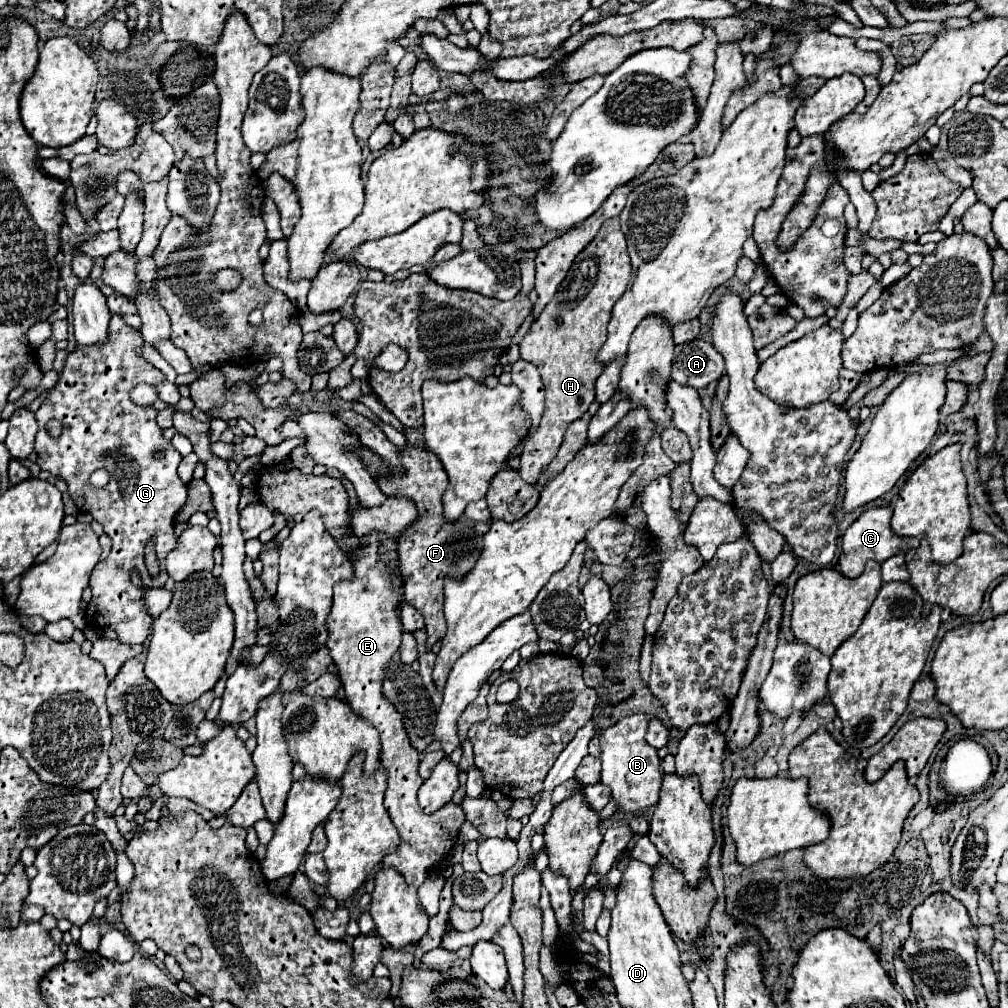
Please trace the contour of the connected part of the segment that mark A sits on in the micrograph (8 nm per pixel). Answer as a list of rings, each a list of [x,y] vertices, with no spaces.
[[[693,339],[675,347],[671,379],[679,385],[703,389],[711,381],[717,381],[725,371],[723,357],[715,347],[703,339]]]

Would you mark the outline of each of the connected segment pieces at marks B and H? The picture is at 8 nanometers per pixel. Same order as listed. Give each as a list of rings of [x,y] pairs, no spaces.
[[[637,713],[623,717],[615,725],[607,727],[599,735],[599,747],[601,747],[601,781],[605,787],[611,789],[611,801],[617,805],[619,813],[639,813],[659,799],[659,787],[661,787],[661,759],[657,755],[655,747],[649,747],[645,733],[647,733],[647,715]]]
[[[611,217],[601,225],[597,237],[575,257],[559,293],[551,303],[547,303],[539,319],[531,325],[527,337],[519,343],[521,357],[537,365],[545,383],[545,413],[539,431],[521,453],[519,473],[527,483],[537,481],[541,469],[557,455],[565,427],[579,419],[593,403],[593,383],[603,371],[595,361],[595,355],[607,339],[611,309],[625,293],[629,281],[631,263],[625,235],[619,229],[619,217]]]

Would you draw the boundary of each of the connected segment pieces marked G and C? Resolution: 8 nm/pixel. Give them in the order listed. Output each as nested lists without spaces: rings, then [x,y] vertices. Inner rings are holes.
[[[111,315],[109,343],[77,347],[69,355],[55,389],[49,391],[49,397],[35,413],[39,423],[35,439],[39,467],[65,479],[73,503],[99,521],[105,535],[113,541],[109,557],[99,561],[91,573],[89,587],[93,589],[93,599],[87,607],[87,623],[99,627],[109,625],[117,631],[119,641],[131,645],[145,643],[153,621],[141,601],[143,589],[131,583],[131,573],[137,571],[147,587],[165,585],[165,557],[177,545],[173,519],[187,499],[187,485],[177,475],[181,455],[163,439],[155,421],[157,411],[151,405],[143,407],[131,401],[131,391],[137,385],[157,385],[165,379],[157,367],[137,353],[141,345],[141,331],[129,327],[121,315]],[[51,419],[63,425],[59,437],[47,431]],[[101,467],[109,471],[111,479],[105,487],[97,489],[89,483],[89,475]],[[151,537],[159,559],[157,577],[149,575],[145,567],[145,543]]]
[[[877,507],[877,509],[869,509],[865,513],[861,513],[861,517],[843,533],[841,557],[839,557],[839,563],[837,563],[839,573],[843,573],[845,577],[855,577],[863,571],[867,559],[875,559],[877,563],[883,563],[889,557],[893,557],[895,553],[903,553],[905,549],[917,548],[919,539],[905,539],[905,537],[895,535],[889,527],[889,519],[891,519],[891,509],[889,507]]]

